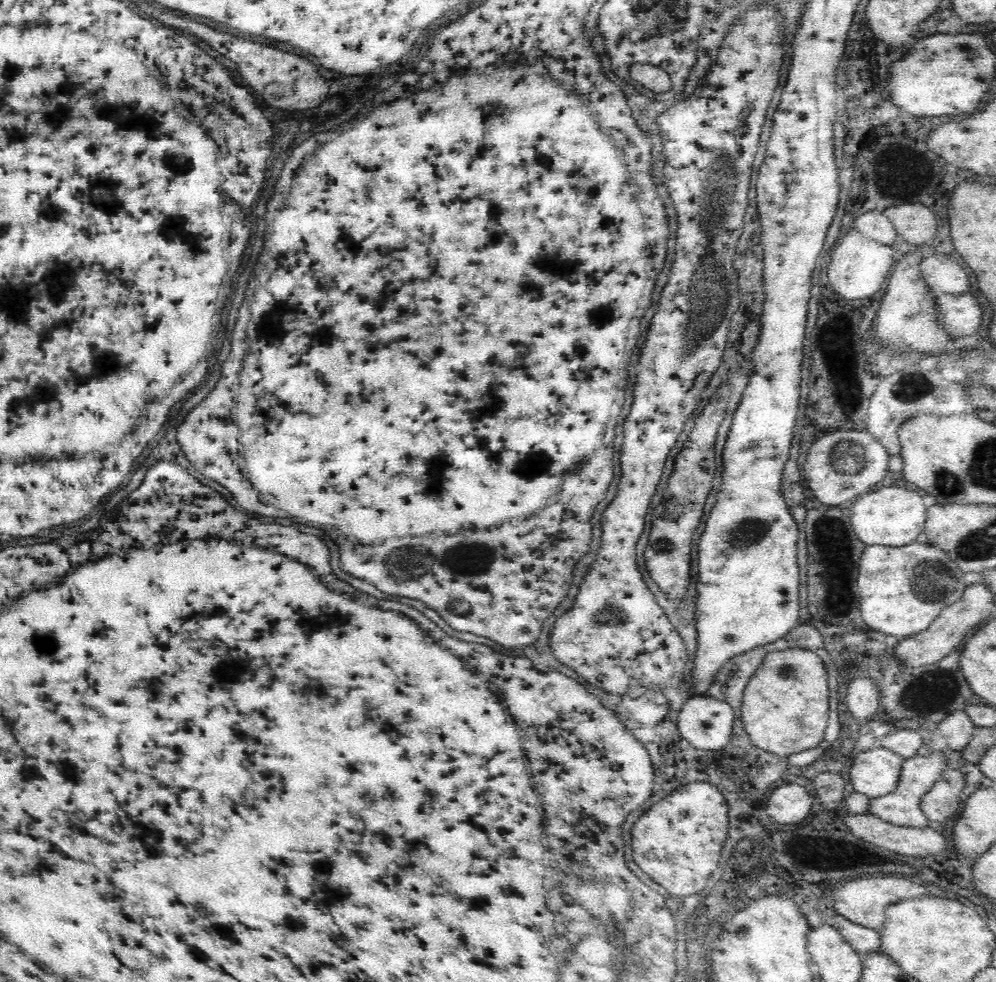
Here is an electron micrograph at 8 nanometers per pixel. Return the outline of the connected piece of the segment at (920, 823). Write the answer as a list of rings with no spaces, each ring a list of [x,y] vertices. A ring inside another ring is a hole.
[[[931,749],[927,756],[914,756],[905,759],[900,768],[900,776],[896,782],[896,788],[884,796],[871,798],[868,804],[868,812],[878,817],[880,820],[900,825],[903,827],[924,828],[930,821],[924,816],[920,809],[920,800],[932,788],[932,784],[940,778],[940,772],[947,768],[946,756],[942,751]]]

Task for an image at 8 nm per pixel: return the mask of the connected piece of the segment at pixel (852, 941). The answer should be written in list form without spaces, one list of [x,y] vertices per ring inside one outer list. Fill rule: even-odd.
[[[843,916],[838,920],[838,928],[842,937],[856,953],[866,955],[870,952],[880,952],[881,934],[877,930],[854,924]]]

